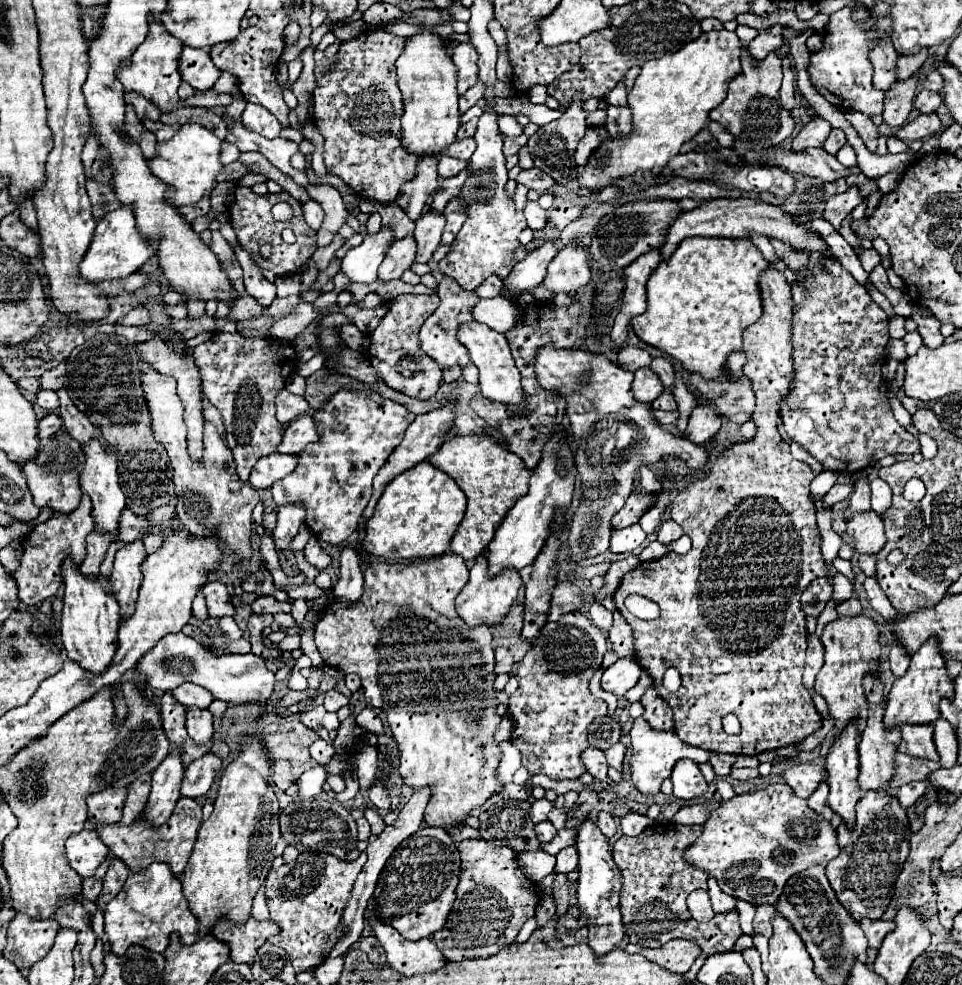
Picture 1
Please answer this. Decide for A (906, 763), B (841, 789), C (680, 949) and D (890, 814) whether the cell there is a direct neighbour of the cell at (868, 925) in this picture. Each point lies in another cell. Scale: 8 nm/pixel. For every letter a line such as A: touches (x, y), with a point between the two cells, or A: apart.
A: apart
B: apart
C: apart
D: touches (870, 918)

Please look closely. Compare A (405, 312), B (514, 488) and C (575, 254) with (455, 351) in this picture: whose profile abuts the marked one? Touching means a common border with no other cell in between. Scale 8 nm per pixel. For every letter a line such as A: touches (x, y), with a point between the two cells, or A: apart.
A: touches (419, 331)
B: apart
C: apart

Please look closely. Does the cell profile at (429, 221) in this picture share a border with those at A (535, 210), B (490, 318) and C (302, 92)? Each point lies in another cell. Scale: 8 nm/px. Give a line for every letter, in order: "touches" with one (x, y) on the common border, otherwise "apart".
A: apart
B: apart
C: apart

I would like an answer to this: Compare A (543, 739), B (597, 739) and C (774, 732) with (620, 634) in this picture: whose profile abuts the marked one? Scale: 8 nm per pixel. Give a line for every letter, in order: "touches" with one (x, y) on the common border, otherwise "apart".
A: touches (608, 640)
B: apart
C: touches (631, 630)

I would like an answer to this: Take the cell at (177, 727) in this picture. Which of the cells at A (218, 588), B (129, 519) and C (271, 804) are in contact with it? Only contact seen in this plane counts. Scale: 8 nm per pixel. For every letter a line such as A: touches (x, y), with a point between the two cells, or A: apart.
A: apart
B: apart
C: apart

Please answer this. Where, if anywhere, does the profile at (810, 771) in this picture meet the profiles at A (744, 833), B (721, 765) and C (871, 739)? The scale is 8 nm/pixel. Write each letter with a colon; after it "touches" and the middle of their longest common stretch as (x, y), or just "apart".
A: touches (794, 792)
B: apart
C: apart

